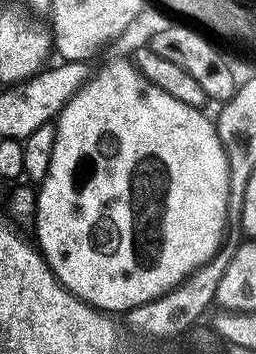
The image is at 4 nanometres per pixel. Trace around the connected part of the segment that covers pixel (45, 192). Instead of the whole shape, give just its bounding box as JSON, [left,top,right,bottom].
[35,60,230,312]

